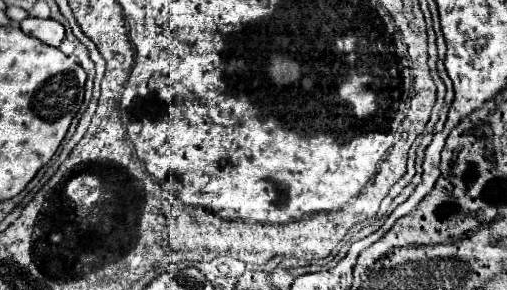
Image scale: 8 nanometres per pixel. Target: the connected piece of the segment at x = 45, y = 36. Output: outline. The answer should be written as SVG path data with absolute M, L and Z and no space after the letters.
M27 17L27 19L21 21L21 29L23 29L23 33L27 33L31 37L37 37L39 41L43 41L47 45L53 45L53 47L59 47L63 37L65 37L63 25L55 19Z

